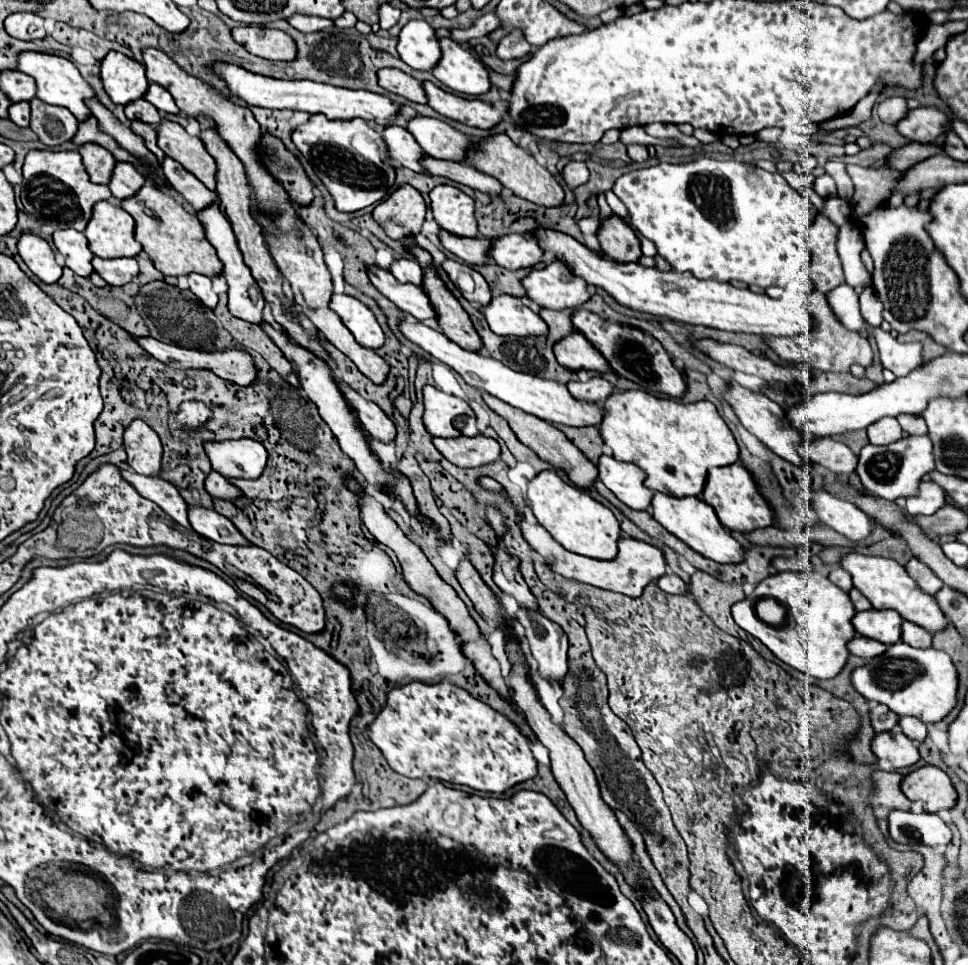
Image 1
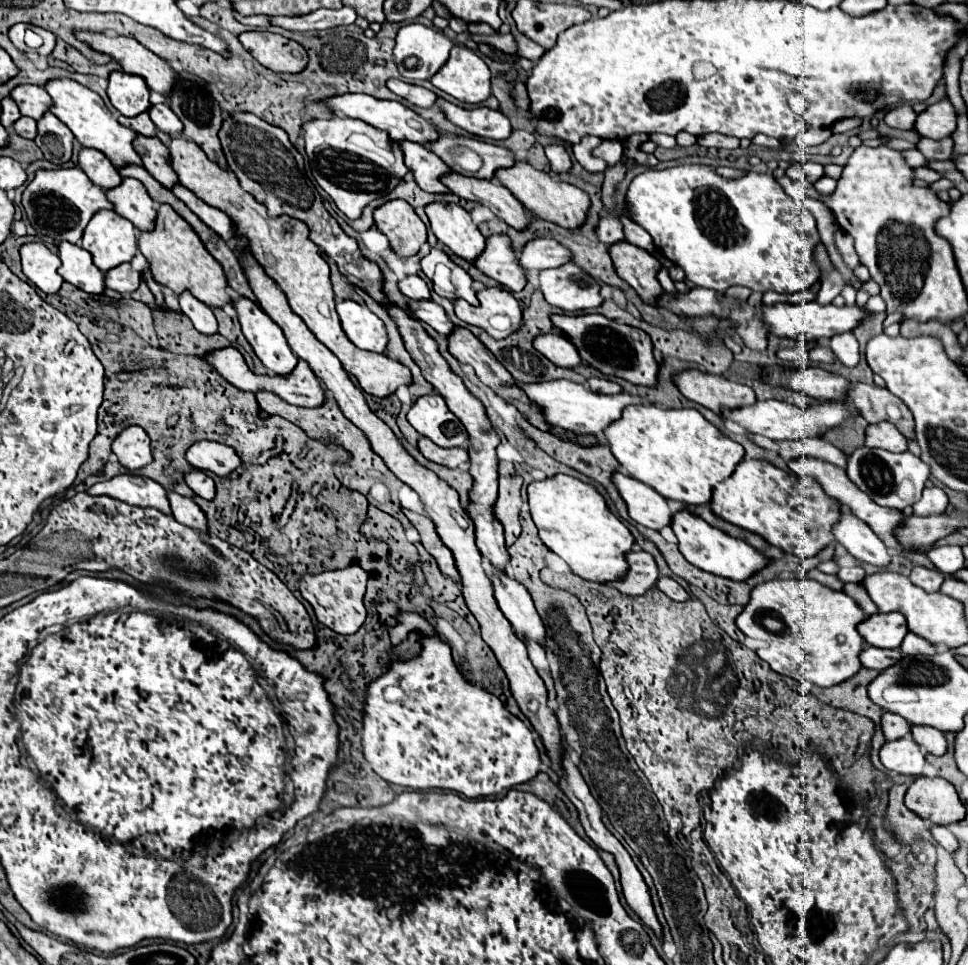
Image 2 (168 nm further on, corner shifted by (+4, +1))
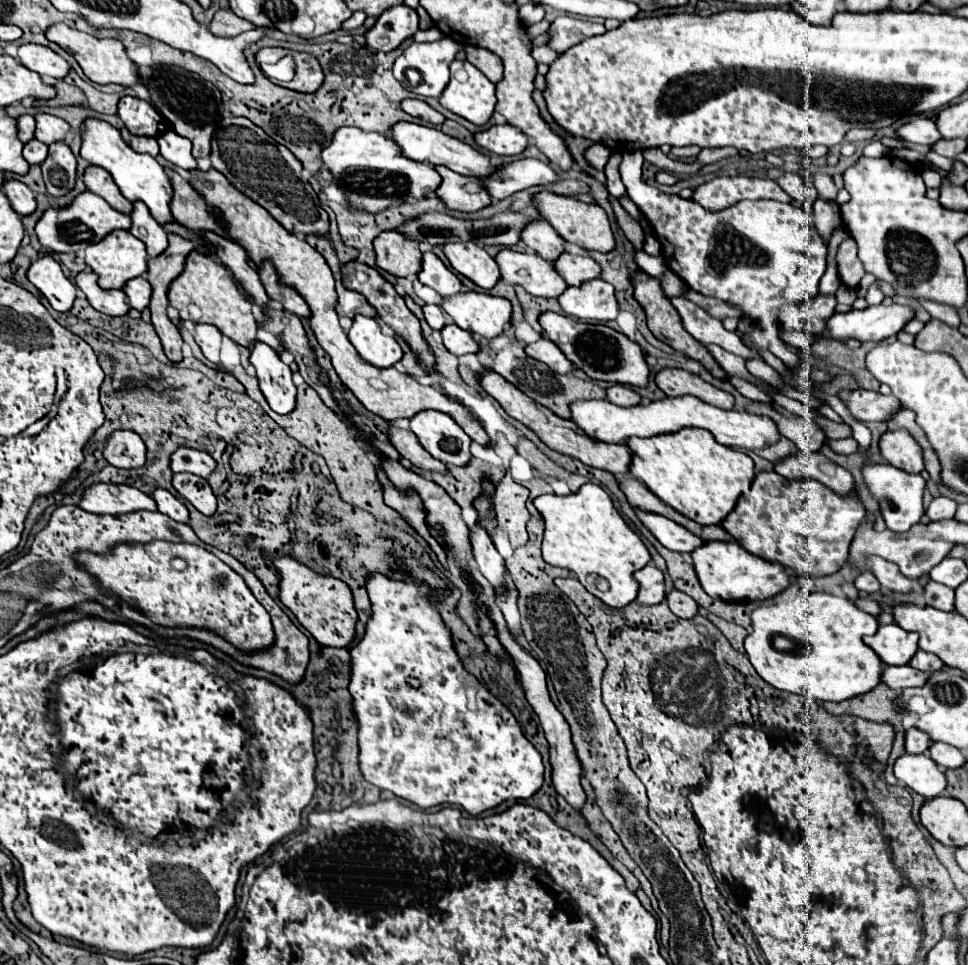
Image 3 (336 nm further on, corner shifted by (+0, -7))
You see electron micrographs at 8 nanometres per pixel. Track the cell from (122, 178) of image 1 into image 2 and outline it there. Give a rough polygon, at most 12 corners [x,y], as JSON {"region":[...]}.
{"region":[[138,179],[106,191],[138,229],[154,227],[156,201]]}

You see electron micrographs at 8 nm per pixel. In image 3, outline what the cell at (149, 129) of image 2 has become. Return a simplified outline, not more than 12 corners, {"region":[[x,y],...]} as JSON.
{"region":[[126,127],[120,135],[136,153],[158,155],[156,139],[130,135]]}

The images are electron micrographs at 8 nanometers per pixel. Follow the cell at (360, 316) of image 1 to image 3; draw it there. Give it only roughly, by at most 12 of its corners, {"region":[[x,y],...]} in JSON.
{"region":[[358,315],[348,331],[374,367],[402,359],[398,341],[376,319]]}

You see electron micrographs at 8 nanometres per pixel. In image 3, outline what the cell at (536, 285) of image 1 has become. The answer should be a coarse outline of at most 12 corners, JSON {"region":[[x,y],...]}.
{"region":[[602,279],[568,287],[558,301],[574,319],[618,317],[614,287]]}

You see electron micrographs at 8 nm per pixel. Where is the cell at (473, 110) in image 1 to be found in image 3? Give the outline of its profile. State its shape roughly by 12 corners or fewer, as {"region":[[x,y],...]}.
{"region":[[508,123],[474,139],[496,155],[520,155],[530,139]]}

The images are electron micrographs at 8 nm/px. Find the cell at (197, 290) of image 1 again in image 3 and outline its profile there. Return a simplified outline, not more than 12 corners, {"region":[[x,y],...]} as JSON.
{"region":[[196,325],[196,343],[204,357],[218,365],[222,333]]}

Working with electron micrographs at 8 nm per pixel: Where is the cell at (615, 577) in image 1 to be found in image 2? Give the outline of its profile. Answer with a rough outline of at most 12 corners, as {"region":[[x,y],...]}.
{"region":[[626,553],[626,577],[606,585],[628,597],[644,595],[658,579],[654,557]]}

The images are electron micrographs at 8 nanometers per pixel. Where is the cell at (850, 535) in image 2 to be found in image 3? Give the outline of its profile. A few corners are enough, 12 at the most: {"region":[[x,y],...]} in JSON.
{"region":[[870,557],[882,591],[910,593],[912,579],[904,577],[894,563]]}

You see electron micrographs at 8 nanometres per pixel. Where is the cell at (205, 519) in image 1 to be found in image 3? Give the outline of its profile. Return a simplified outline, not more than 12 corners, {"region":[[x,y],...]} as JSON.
{"region":[[170,491],[150,493],[156,511],[178,523],[188,523],[188,509]]}

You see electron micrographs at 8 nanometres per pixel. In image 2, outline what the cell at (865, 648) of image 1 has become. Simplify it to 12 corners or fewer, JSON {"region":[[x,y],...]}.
{"region":[[874,649],[860,653],[862,665],[884,671],[902,659],[900,649]]}

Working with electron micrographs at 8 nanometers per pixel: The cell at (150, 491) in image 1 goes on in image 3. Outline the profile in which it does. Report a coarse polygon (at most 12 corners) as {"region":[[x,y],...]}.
{"region":[[114,483],[86,487],[80,509],[98,515],[156,511],[140,489]]}

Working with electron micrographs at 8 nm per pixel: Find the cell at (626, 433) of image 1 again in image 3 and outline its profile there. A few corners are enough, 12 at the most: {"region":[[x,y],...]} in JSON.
{"region":[[704,429],[630,437],[630,473],[700,525],[720,525],[752,459]]}

